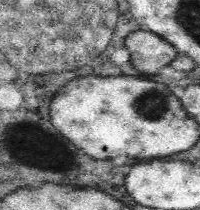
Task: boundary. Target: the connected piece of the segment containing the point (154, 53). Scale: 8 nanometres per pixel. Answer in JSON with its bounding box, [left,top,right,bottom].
[123,28,177,75]

